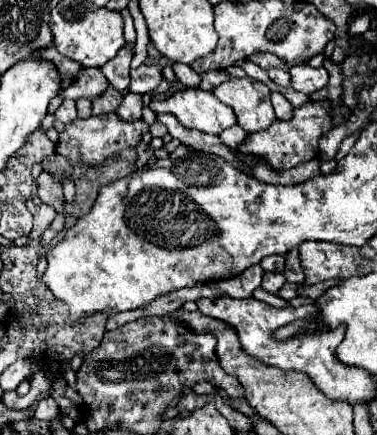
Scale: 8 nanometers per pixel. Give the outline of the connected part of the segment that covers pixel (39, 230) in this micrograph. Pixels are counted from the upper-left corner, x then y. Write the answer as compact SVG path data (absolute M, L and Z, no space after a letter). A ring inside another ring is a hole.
M31 195L31 197L27 199L27 209L33 213L33 231L31 231L29 237L31 237L31 239L37 239L37 237L43 235L43 231L45 231L45 229L49 227L49 223L53 221L55 211L53 211L49 205L41 203L37 195Z

